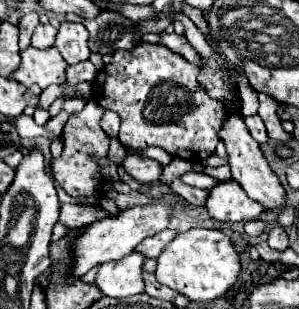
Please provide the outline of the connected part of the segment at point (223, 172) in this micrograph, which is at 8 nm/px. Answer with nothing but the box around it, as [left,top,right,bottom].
[202,165,231,181]

